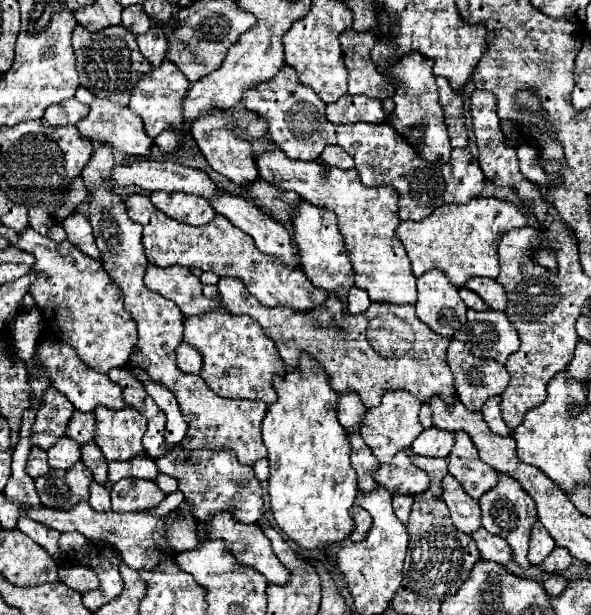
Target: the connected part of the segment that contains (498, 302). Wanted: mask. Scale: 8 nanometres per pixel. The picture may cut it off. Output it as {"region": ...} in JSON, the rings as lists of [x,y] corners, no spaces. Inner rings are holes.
{"region":[[[470,277],[464,287],[474,291],[476,295],[480,295],[490,305],[490,309],[504,311],[504,307],[506,307],[506,293],[504,293],[504,287],[500,287],[500,283],[496,279]]]}

